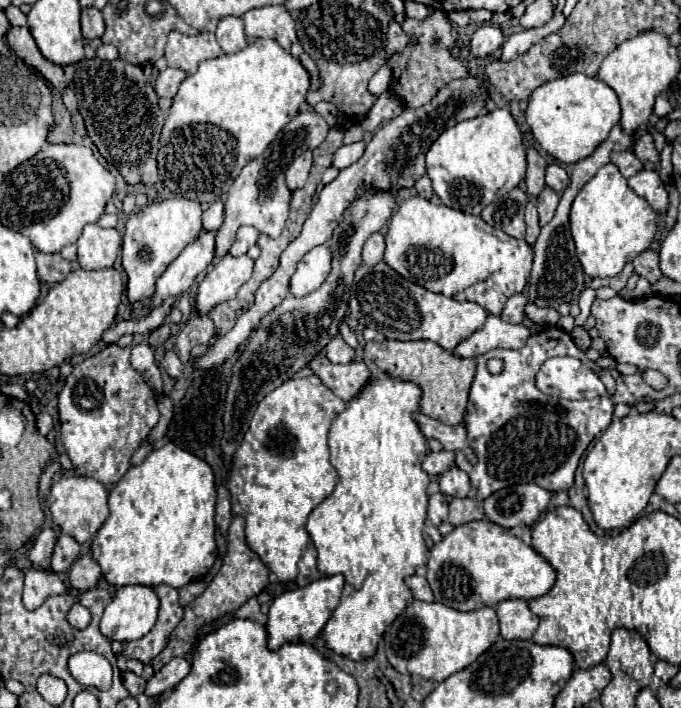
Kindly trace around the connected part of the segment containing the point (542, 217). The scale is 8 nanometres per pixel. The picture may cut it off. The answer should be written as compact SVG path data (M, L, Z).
M543 188L537 196L537 208L539 208L539 224L547 224L555 216L555 208L559 204L559 194L551 188Z

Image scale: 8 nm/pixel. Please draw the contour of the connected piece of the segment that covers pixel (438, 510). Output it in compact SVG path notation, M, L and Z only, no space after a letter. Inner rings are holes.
M431 494L427 508L427 524L439 526L445 520L447 520L447 498L443 494Z

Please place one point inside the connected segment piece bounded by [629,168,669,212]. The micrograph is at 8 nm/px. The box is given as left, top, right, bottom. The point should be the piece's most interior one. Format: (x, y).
(646, 183)

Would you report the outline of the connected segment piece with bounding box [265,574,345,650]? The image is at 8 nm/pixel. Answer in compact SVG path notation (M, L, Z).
M341 574L335 576L323 576L311 584L307 584L305 588L295 588L289 590L285 594L281 594L279 598L273 600L271 608L269 608L269 620L267 620L267 646L271 650L279 650L285 642L311 642L317 634L321 634L321 630L325 628L327 620L331 618L339 598L341 598L341 590L343 590L343 582L345 578Z

